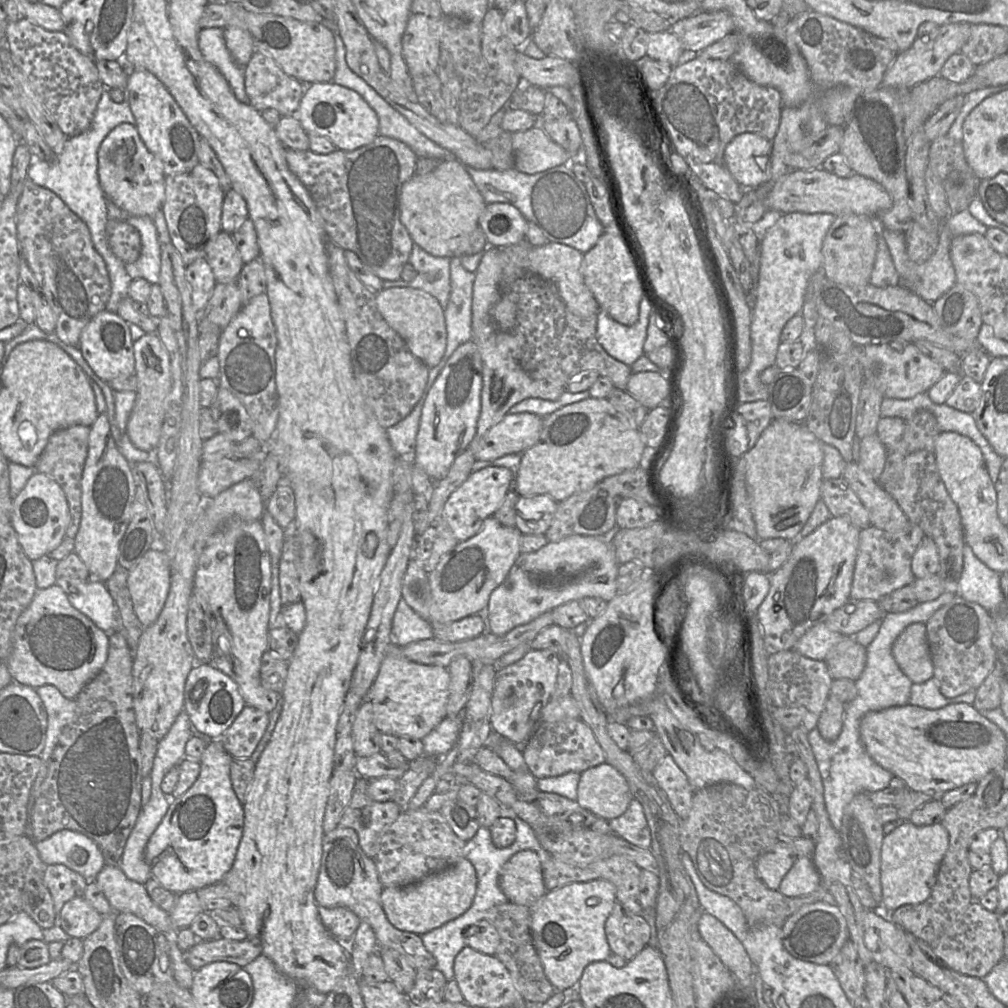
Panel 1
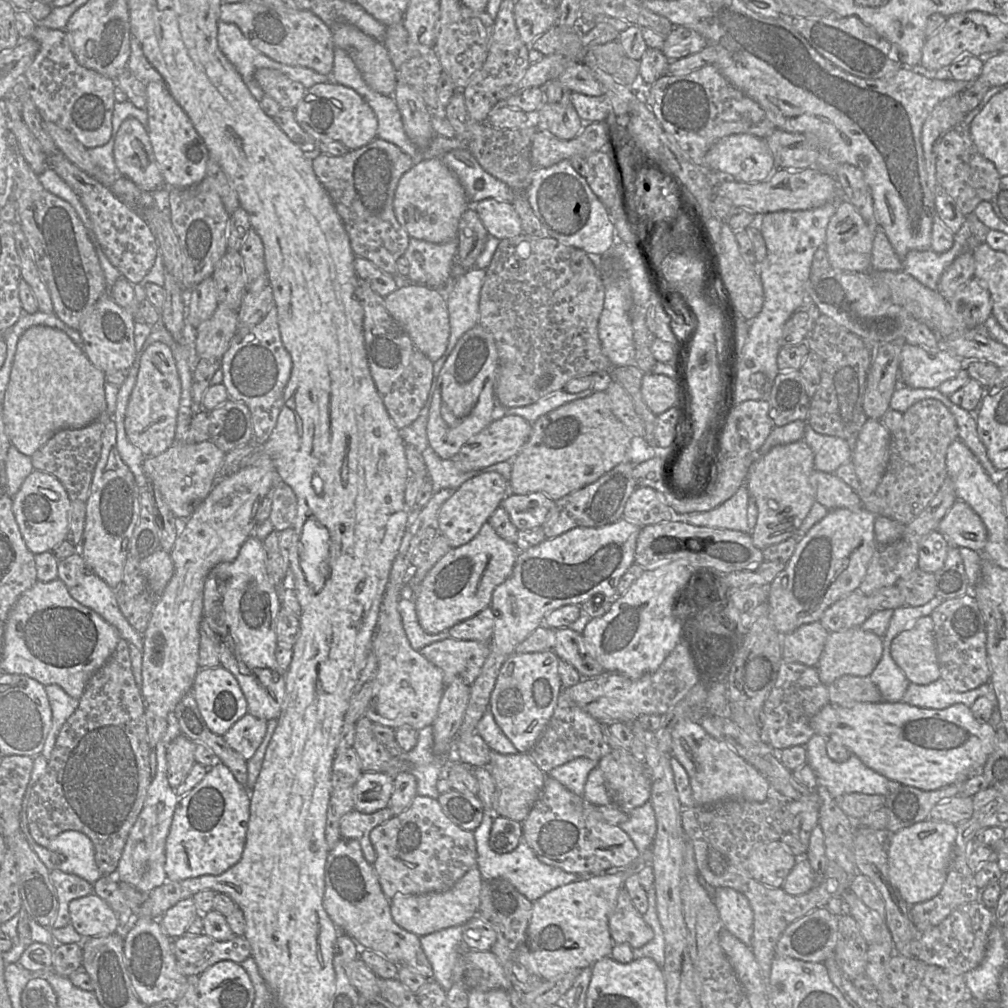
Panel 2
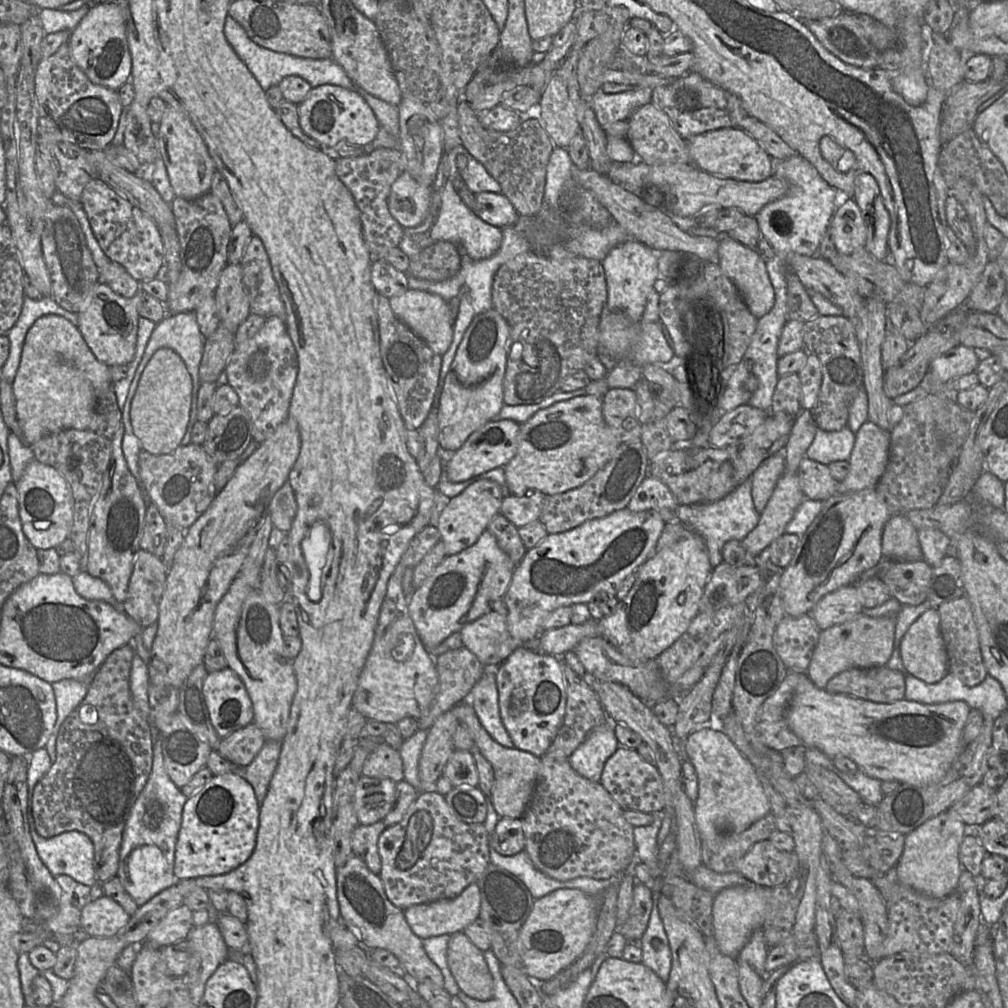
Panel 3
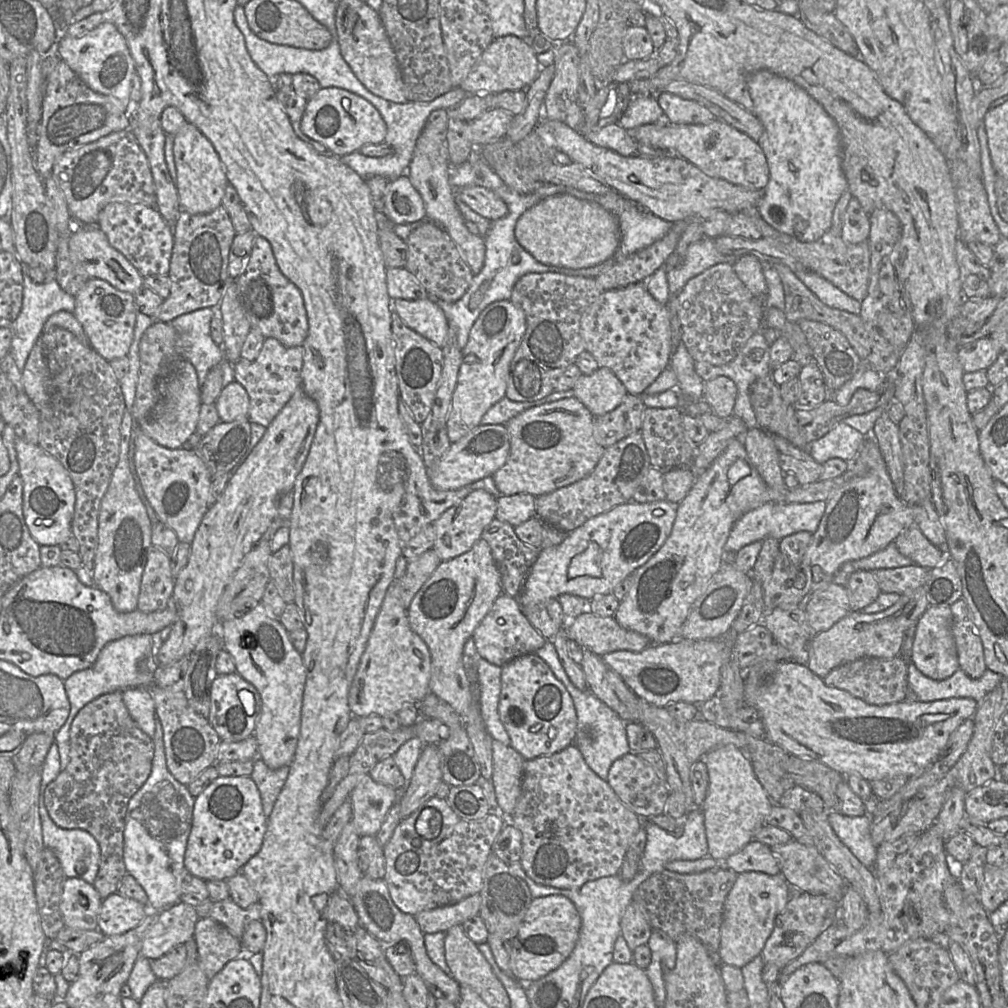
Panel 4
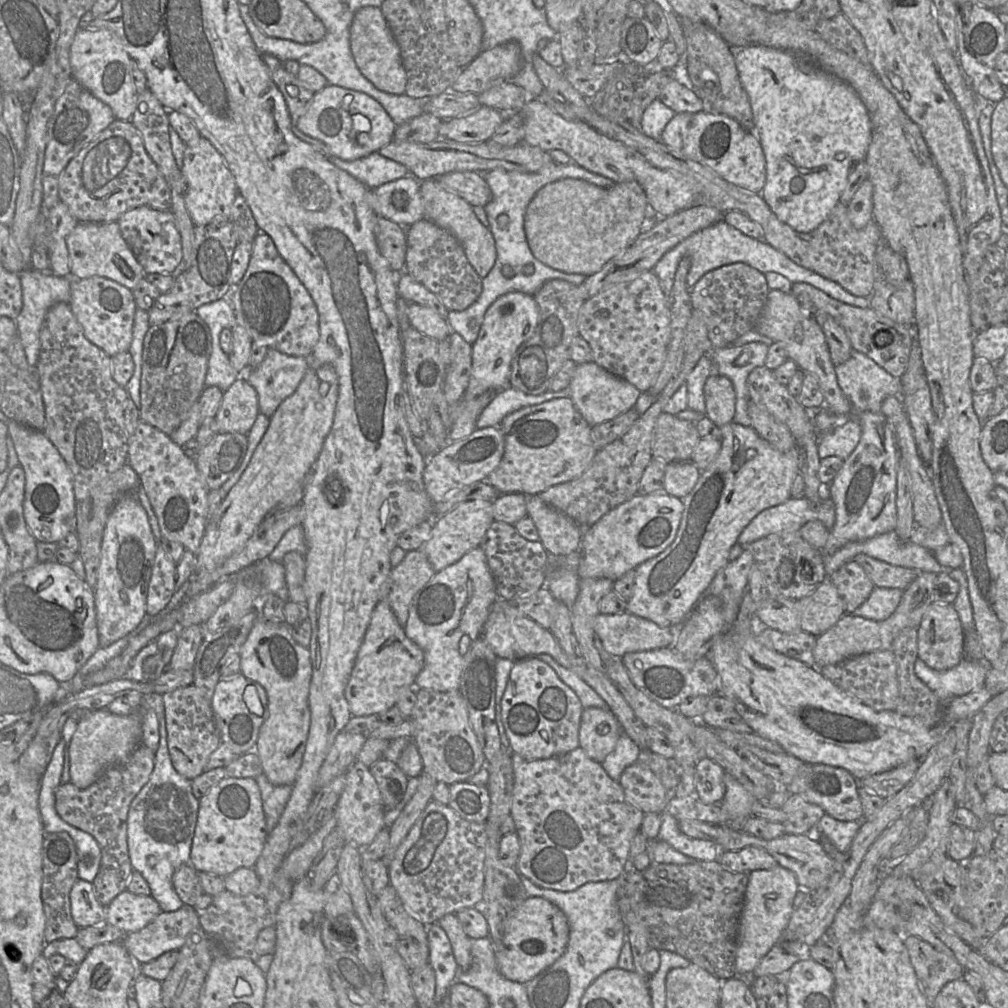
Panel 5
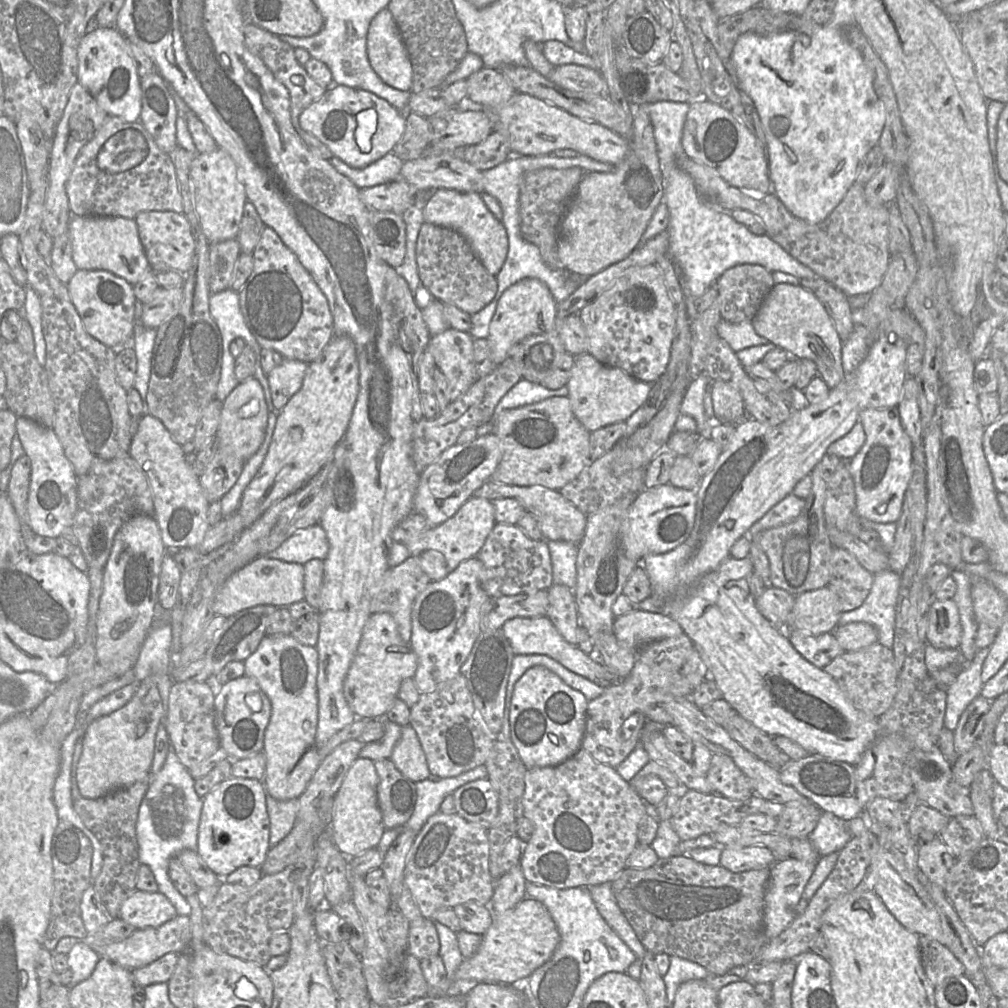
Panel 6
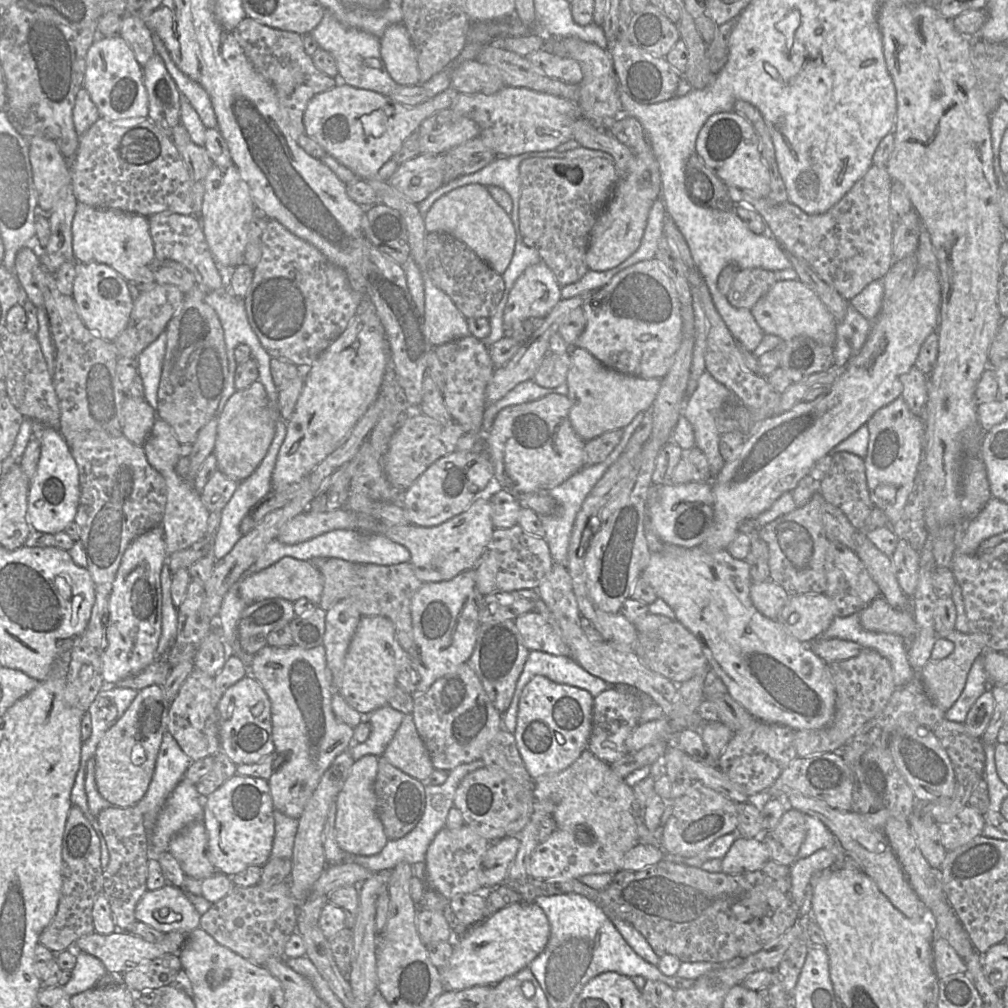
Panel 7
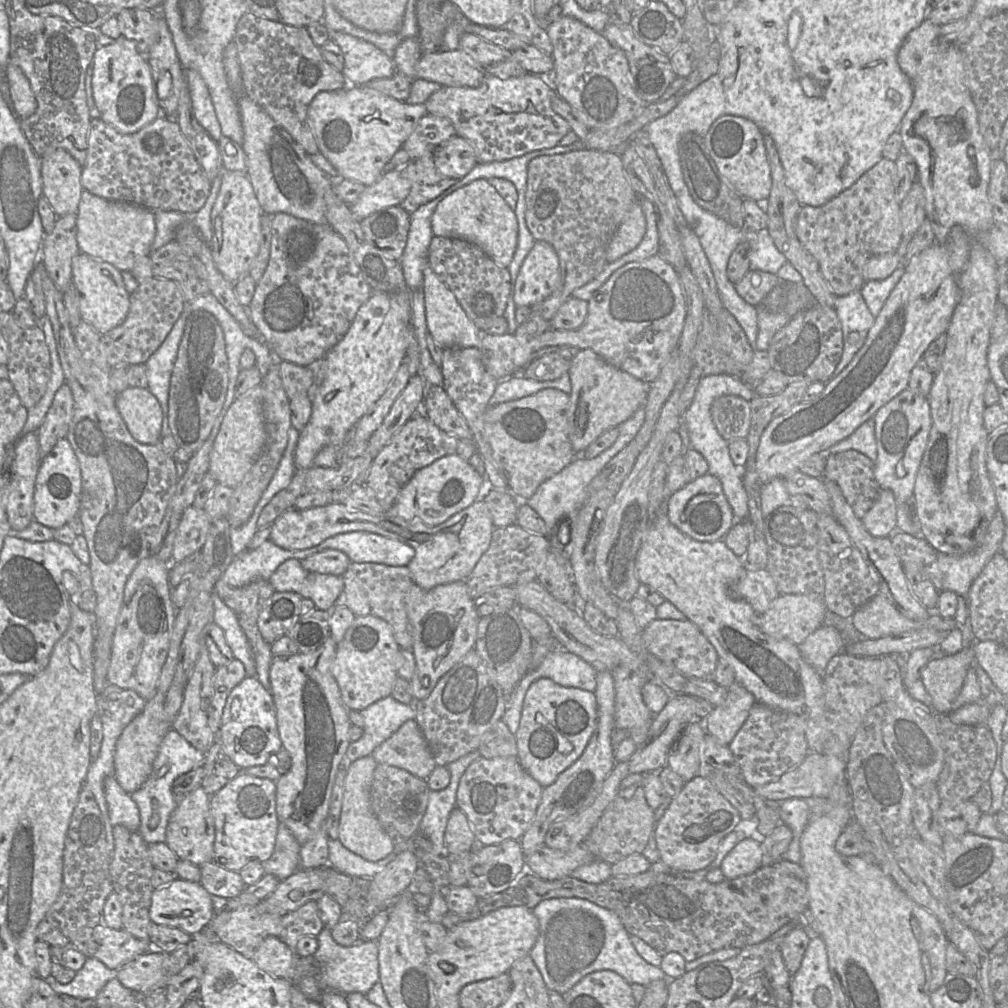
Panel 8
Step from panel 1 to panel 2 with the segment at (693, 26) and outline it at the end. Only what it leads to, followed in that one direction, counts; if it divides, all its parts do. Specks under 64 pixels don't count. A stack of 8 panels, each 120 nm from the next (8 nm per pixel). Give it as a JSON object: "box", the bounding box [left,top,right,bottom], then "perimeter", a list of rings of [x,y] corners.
{"box":[663,26,707,61],"perimeter":[[[676,26],[665,37],[663,54],[669,61],[697,53],[707,46],[707,40],[698,32],[684,26]]]}

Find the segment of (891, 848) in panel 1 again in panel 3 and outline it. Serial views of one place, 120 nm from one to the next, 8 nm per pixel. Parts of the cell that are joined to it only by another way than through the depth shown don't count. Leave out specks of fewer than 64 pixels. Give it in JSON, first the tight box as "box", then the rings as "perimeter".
{"box":[895,809,968,898],"perimeter":[[[950,809],[924,822],[905,836],[904,849],[895,866],[897,881],[933,898],[953,893],[962,871],[959,847],[968,831]]]}

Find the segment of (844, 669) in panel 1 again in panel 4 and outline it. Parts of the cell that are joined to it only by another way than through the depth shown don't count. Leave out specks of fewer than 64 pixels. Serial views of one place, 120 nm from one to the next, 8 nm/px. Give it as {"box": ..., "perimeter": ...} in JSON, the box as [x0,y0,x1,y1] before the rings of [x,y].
{"box":[808,586,929,678],"perimeter":[[[925,586],[900,596],[899,601],[888,609],[865,614],[851,611],[830,629],[814,636],[810,643],[808,668],[821,678],[825,678],[834,668],[860,658],[891,659],[901,654],[901,646],[907,630],[916,625],[929,607]]]}

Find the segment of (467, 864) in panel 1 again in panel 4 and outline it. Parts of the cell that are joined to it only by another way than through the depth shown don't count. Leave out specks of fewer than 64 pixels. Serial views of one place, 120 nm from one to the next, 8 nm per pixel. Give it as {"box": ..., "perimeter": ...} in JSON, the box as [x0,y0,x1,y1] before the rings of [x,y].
{"box":[414,893,481,934],"perimeter":[[[477,893],[452,905],[422,911],[414,917],[424,934],[447,932],[451,927],[462,925],[478,915],[481,903],[481,895]]]}

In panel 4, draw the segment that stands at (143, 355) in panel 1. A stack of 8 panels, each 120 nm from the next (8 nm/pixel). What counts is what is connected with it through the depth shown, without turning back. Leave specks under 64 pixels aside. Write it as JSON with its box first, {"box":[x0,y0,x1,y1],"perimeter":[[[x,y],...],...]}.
{"box":[136,358,201,449],"perimeter":[[[181,358],[162,383],[161,399],[154,413],[146,421],[136,423],[140,423],[139,428],[160,446],[168,449],[182,448],[197,430],[201,404],[201,386],[196,369],[189,361]]]}

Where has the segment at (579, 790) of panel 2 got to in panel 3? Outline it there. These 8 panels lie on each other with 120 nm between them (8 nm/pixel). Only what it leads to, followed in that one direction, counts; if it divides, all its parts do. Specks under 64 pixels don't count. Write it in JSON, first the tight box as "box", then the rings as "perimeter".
{"box":[568,719,619,782],"perimeter":[[[607,719],[592,730],[585,741],[571,754],[568,762],[581,776],[599,782],[605,762],[619,746],[614,724]]]}

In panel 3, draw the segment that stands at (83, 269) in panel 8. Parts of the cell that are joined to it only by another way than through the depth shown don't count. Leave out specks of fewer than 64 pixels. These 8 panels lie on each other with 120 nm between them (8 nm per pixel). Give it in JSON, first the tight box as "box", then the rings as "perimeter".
{"box":[77,282,142,367],"perimeter":[[[99,282],[92,290],[87,306],[77,313],[83,339],[97,360],[109,367],[128,365],[135,356],[142,292],[140,289],[132,298],[124,298]]]}

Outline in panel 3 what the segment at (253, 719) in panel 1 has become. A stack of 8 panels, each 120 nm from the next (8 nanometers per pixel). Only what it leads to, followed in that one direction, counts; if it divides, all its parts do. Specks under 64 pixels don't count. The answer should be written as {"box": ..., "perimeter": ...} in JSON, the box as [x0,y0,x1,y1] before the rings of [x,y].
{"box":[217,722,265,768],"perimeter":[[[252,722],[222,738],[217,752],[238,768],[245,768],[253,761],[265,742],[262,730]]]}

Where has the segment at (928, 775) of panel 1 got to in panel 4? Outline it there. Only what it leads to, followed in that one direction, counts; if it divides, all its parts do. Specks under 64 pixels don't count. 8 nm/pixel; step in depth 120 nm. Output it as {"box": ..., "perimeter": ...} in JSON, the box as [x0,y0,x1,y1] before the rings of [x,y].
{"box":[744,661,978,782],"perimeter":[[[781,661],[778,664],[778,668],[769,683],[744,683],[744,702],[745,704],[754,707],[759,712],[760,719],[765,726],[766,739],[771,743],[780,746],[790,755],[819,761],[839,772],[844,777],[850,774],[858,774],[868,782],[897,776],[906,776],[911,778],[921,774],[939,756],[947,744],[951,733],[965,720],[973,718],[978,706],[978,702],[972,698],[950,698],[932,702],[904,700],[902,702],[889,705],[871,705],[857,697],[854,697],[847,691],[827,686],[824,683],[823,678],[813,673],[807,665],[801,665],[794,661]]]}

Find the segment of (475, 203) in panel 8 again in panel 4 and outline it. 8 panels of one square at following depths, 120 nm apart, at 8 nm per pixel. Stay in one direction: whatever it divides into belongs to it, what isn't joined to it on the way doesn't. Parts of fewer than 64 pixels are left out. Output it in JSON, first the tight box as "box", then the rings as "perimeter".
{"box":[407,129,485,275],"perimeter":[[[423,129],[417,139],[407,175],[424,201],[426,219],[439,224],[449,233],[472,273],[476,275],[481,271],[484,264],[485,238],[471,233],[466,226],[466,221],[456,203],[456,191],[450,183],[449,172],[450,164],[446,133]]]}

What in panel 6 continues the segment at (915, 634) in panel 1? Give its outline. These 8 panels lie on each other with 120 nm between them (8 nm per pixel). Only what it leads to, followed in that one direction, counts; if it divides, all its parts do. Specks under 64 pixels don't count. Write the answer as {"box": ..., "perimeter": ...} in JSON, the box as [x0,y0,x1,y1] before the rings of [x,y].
{"box":[927,600,961,649],"perimeter":[[[933,600],[929,611],[927,644],[938,649],[958,649],[961,634],[960,616],[954,601]]]}

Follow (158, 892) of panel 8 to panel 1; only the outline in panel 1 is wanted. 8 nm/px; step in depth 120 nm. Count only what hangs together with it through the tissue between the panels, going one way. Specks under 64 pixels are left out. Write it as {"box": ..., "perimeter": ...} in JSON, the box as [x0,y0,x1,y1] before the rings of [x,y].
{"box":[56,897,102,939],"perimeter":[[[83,897],[68,900],[56,915],[56,925],[70,937],[84,939],[100,925],[102,915]]]}

